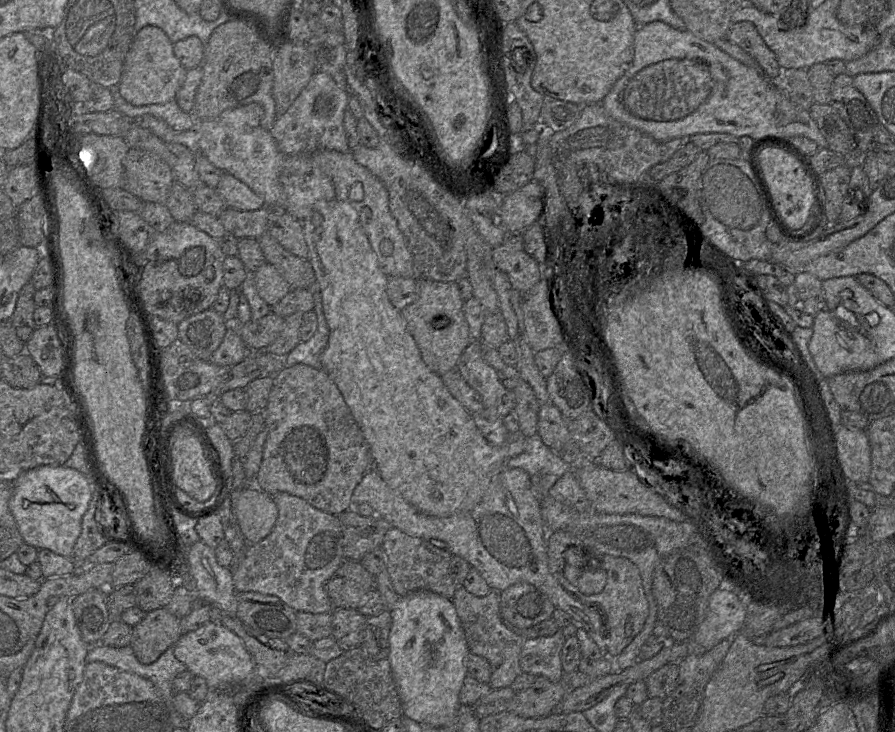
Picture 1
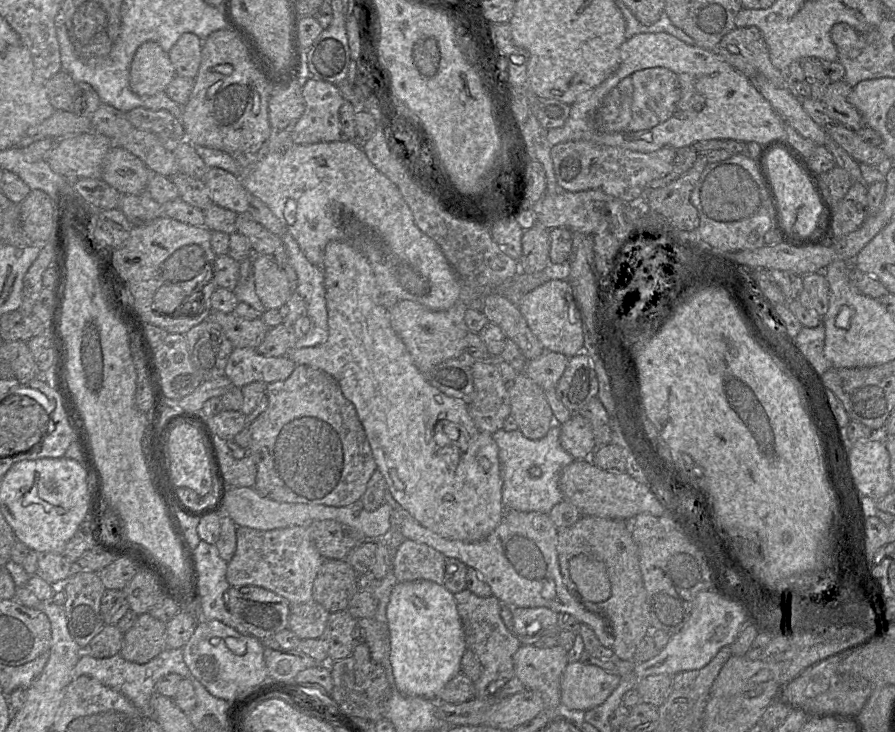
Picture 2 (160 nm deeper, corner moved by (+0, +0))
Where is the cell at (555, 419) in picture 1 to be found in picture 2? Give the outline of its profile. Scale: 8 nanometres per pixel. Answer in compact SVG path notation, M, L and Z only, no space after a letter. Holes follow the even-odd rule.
M578 413L561 425L560 443L575 460L589 460L596 450L592 426Z

